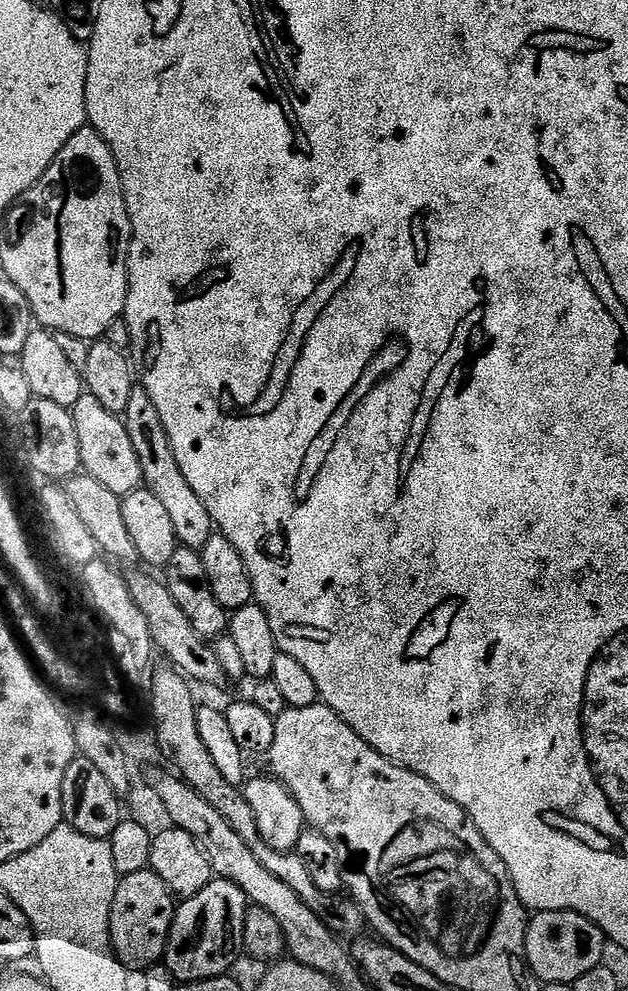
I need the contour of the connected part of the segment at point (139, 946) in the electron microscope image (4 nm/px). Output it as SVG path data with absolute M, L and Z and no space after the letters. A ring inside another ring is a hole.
M150 870L123 877L114 894L114 906L110 914L112 951L129 970L147 970L164 955L168 935L172 929L174 897L172 892Z

